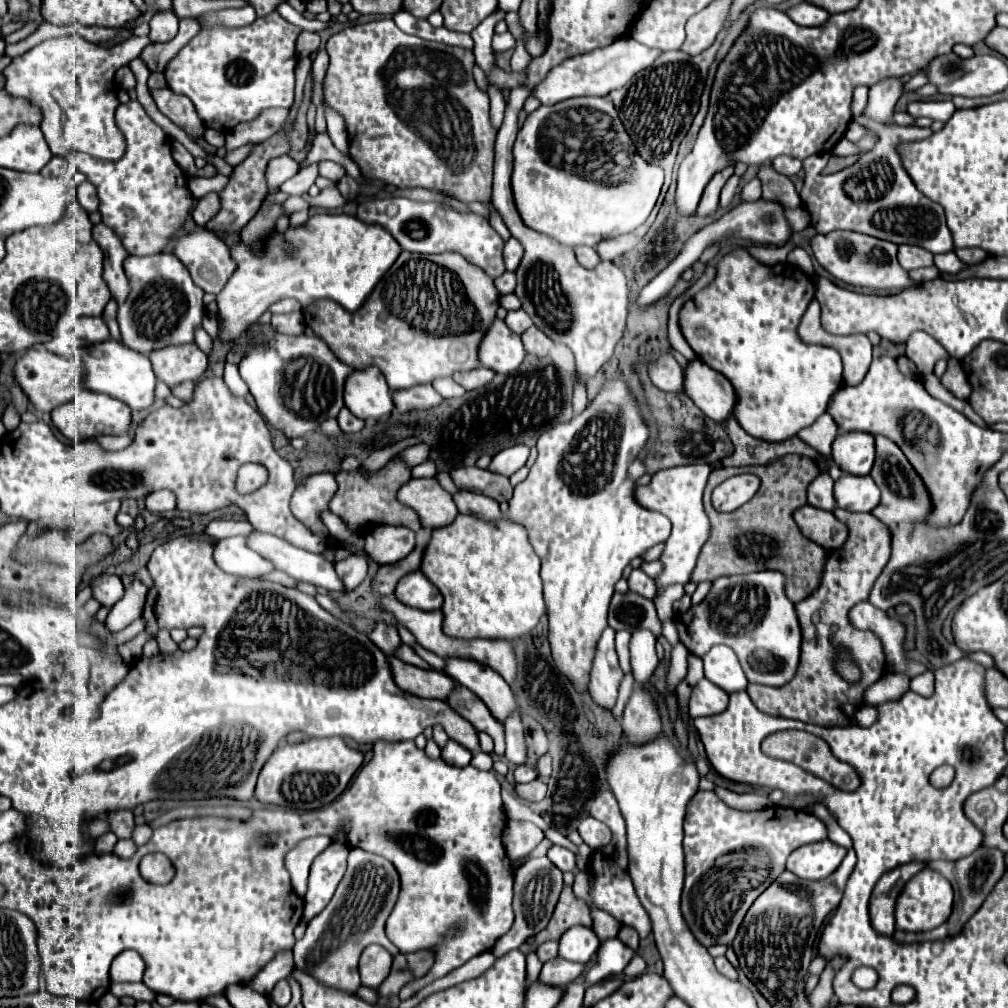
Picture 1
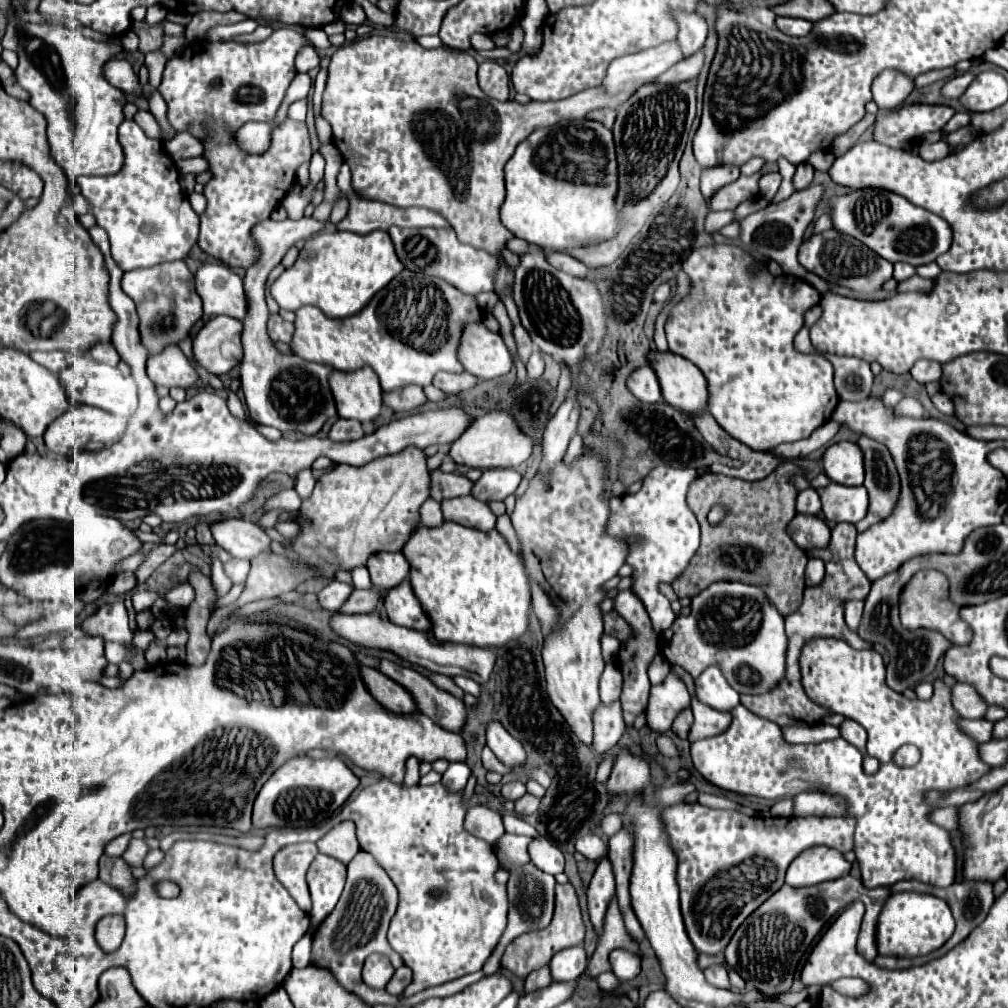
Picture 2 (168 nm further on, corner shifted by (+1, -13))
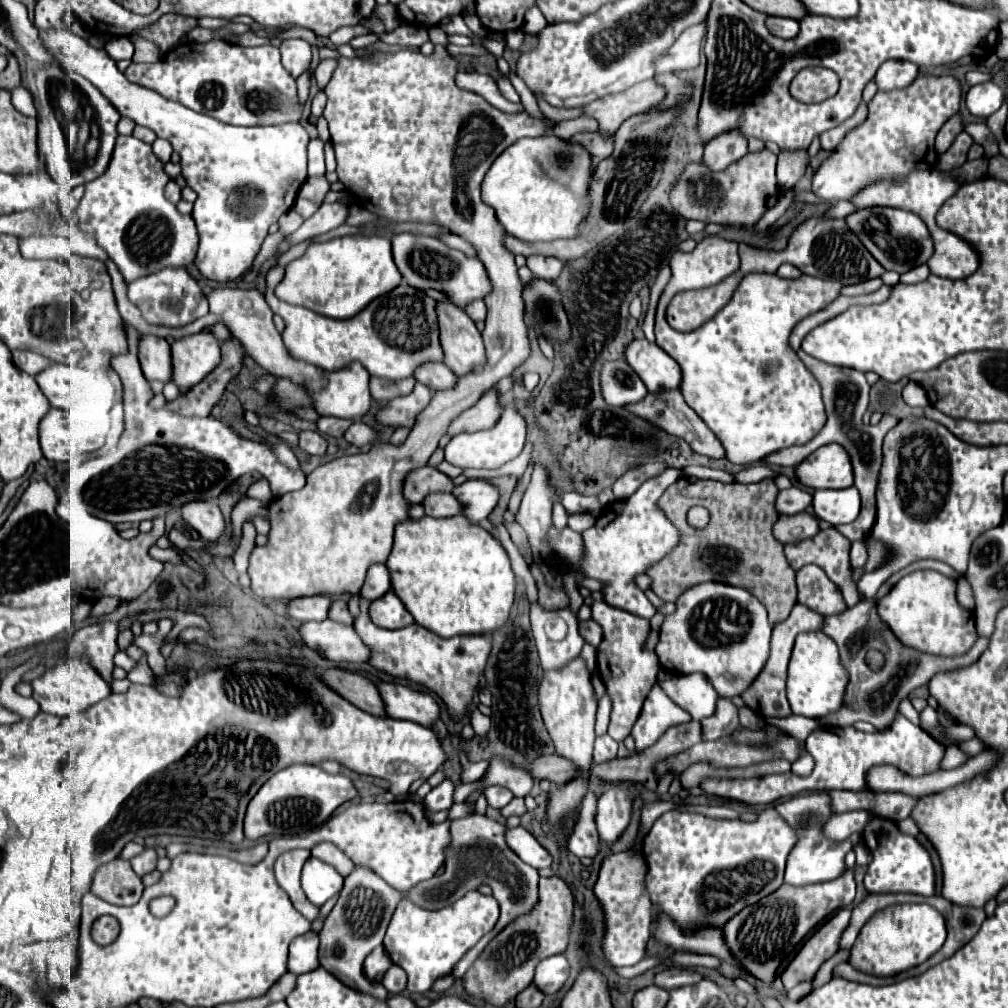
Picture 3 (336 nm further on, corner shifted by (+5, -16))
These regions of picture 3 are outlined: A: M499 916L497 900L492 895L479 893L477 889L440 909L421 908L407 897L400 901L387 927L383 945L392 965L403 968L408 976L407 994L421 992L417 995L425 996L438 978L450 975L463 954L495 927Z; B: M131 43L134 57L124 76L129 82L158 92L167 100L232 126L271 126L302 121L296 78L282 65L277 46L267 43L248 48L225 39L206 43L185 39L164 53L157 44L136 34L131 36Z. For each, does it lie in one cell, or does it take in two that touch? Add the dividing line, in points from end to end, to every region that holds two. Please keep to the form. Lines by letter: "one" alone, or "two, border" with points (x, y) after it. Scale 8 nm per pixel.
A: one
B: two, border (164, 53), (157, 61), (133, 61)

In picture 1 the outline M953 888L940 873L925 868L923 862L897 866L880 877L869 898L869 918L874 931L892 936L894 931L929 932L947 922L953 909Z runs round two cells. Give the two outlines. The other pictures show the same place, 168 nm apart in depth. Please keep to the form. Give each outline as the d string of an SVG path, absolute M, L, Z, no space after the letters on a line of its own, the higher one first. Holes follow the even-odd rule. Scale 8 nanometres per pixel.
M910 862L897 866L880 877L869 898L869 918L874 931L892 936L895 931L894 907L900 891L912 876L925 868L923 862Z
M923 868L912 876L900 891L894 907L895 931L929 932L947 922L953 909L953 888L940 873Z

